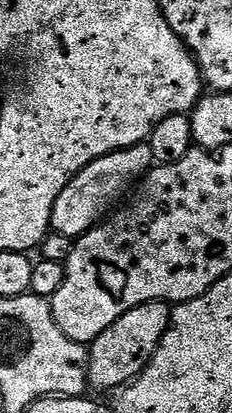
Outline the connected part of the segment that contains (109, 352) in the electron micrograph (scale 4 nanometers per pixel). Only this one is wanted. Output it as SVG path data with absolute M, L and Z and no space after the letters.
M149 301L132 311L128 311L108 331L89 342L88 345L88 381L98 389L121 390L130 384L146 365L154 358L159 343L170 326L171 306L164 301Z

